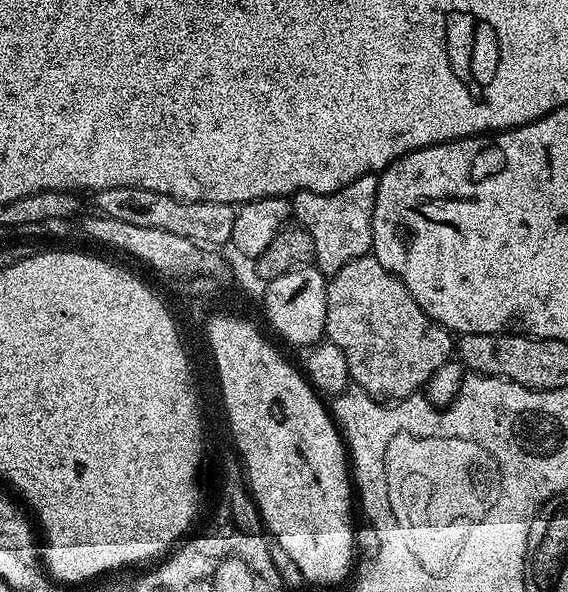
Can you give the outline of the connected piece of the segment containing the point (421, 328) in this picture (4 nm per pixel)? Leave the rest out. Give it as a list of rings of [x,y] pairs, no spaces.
[[[371,253],[349,261],[345,269],[330,276],[325,325],[326,338],[345,353],[350,382],[383,401],[416,394],[453,355],[452,332],[432,321],[402,281]]]

